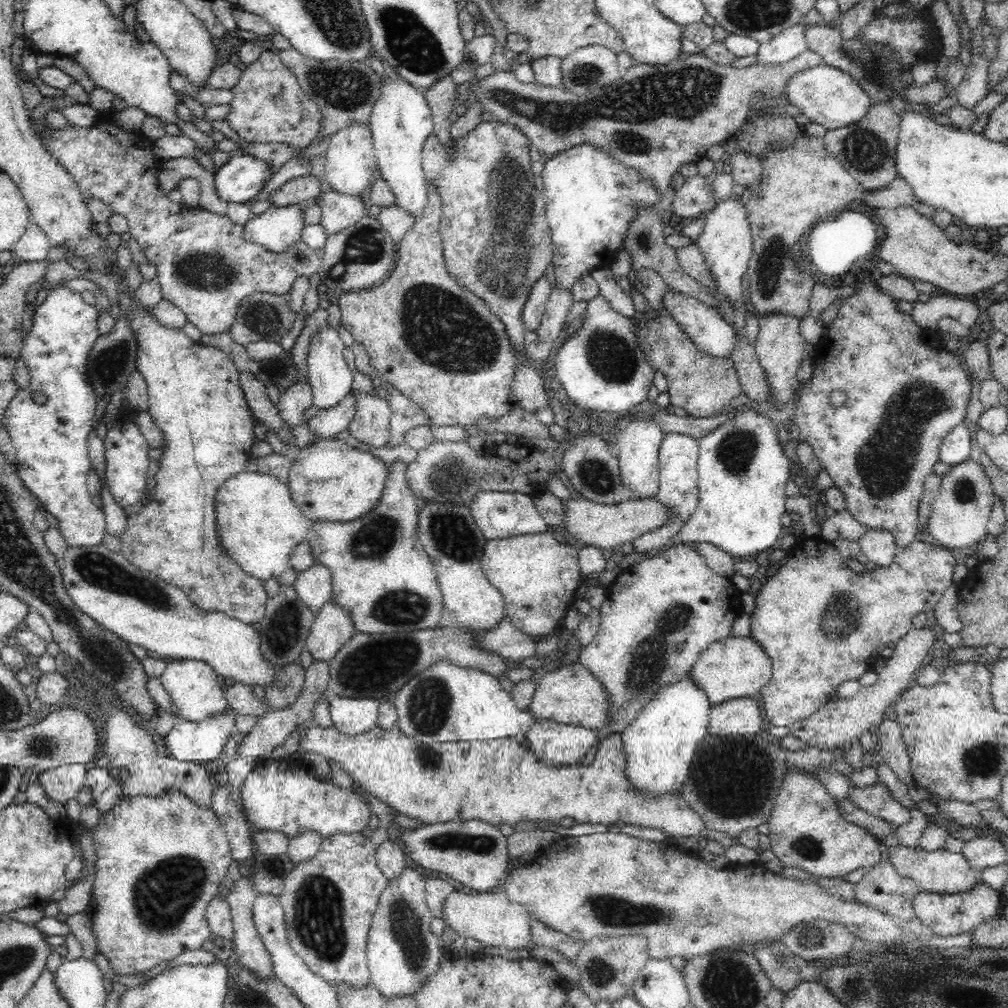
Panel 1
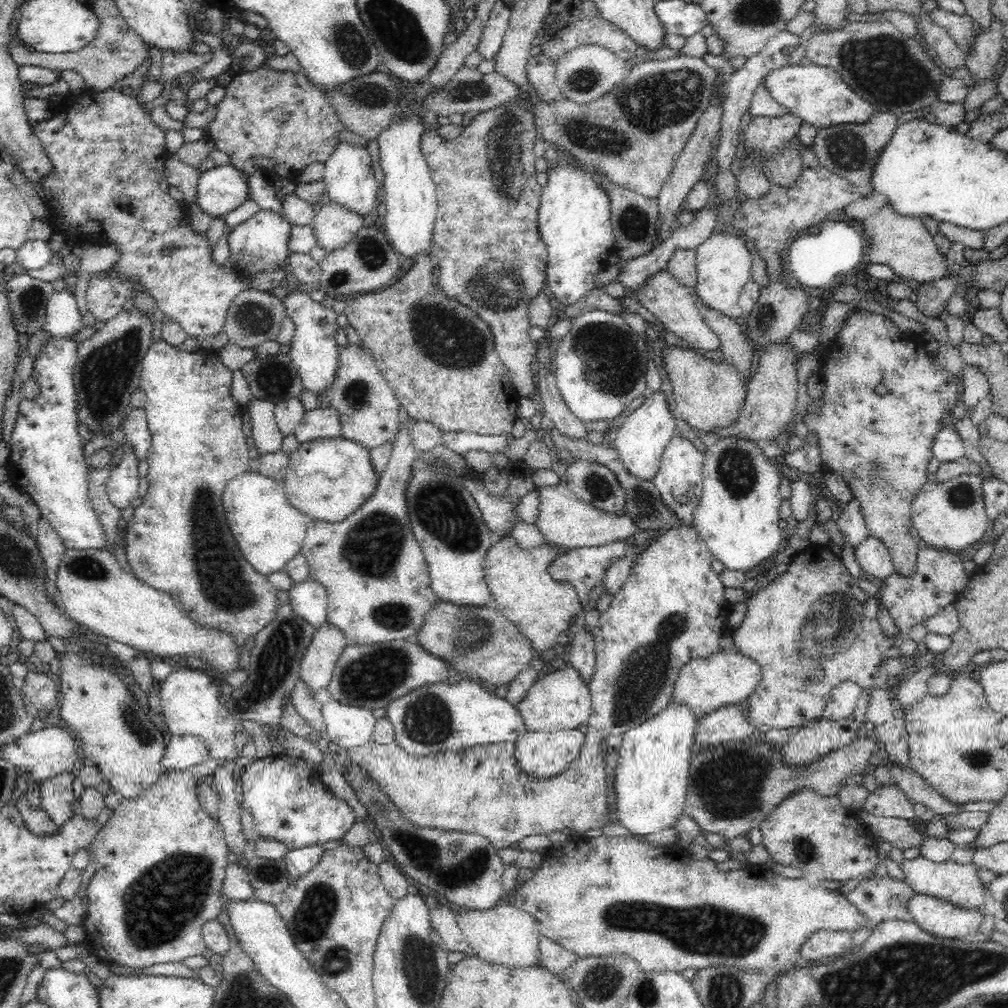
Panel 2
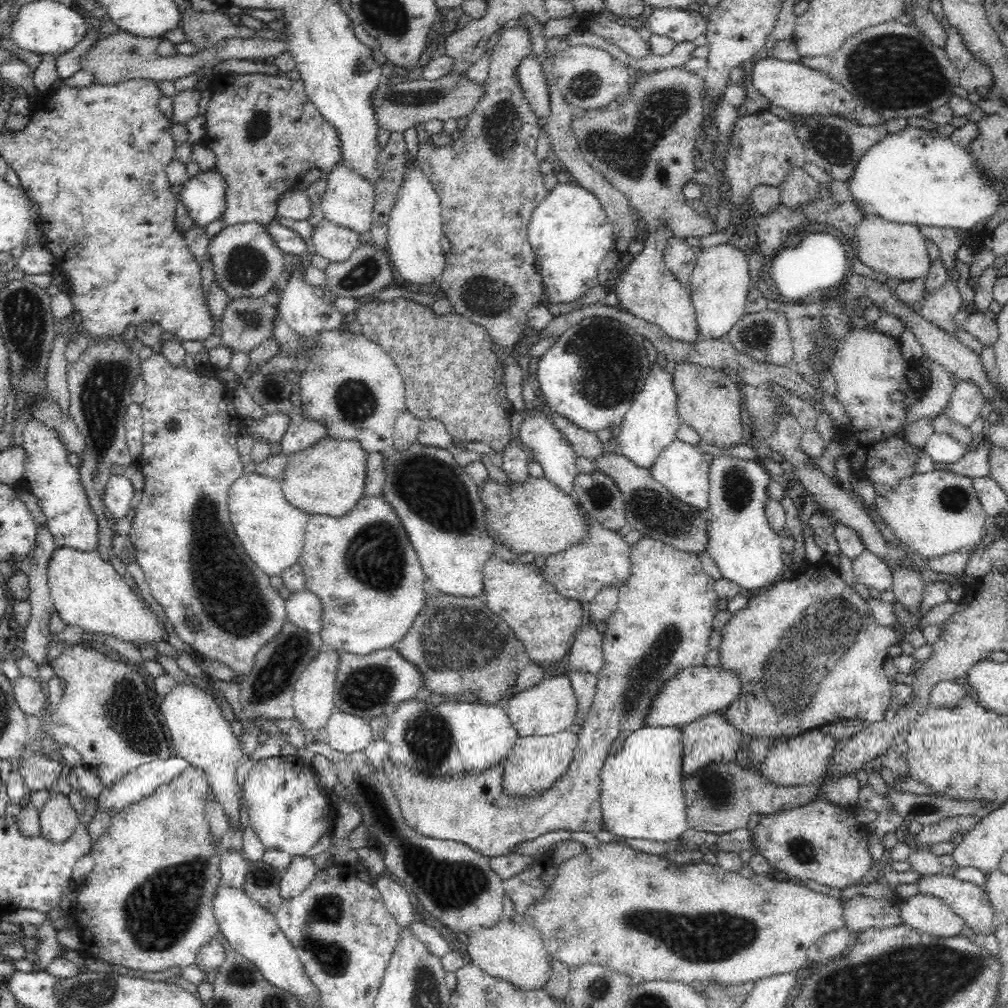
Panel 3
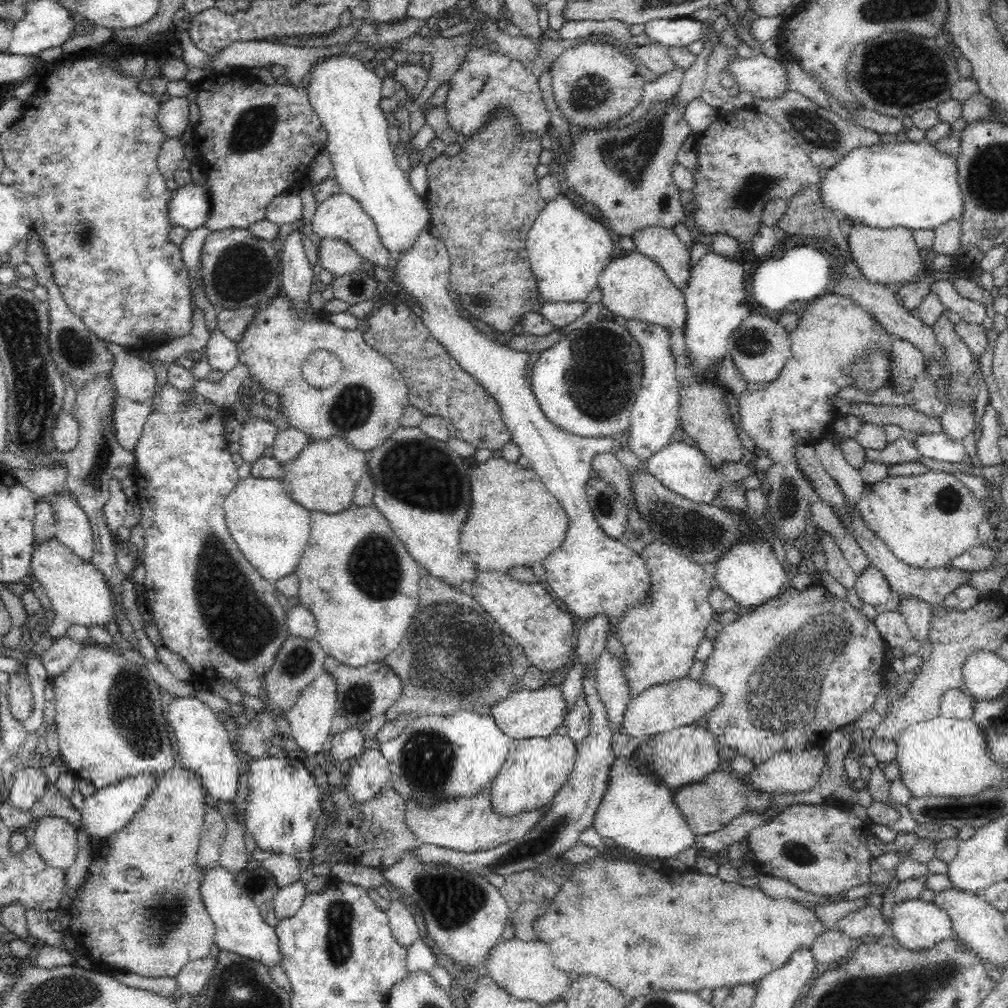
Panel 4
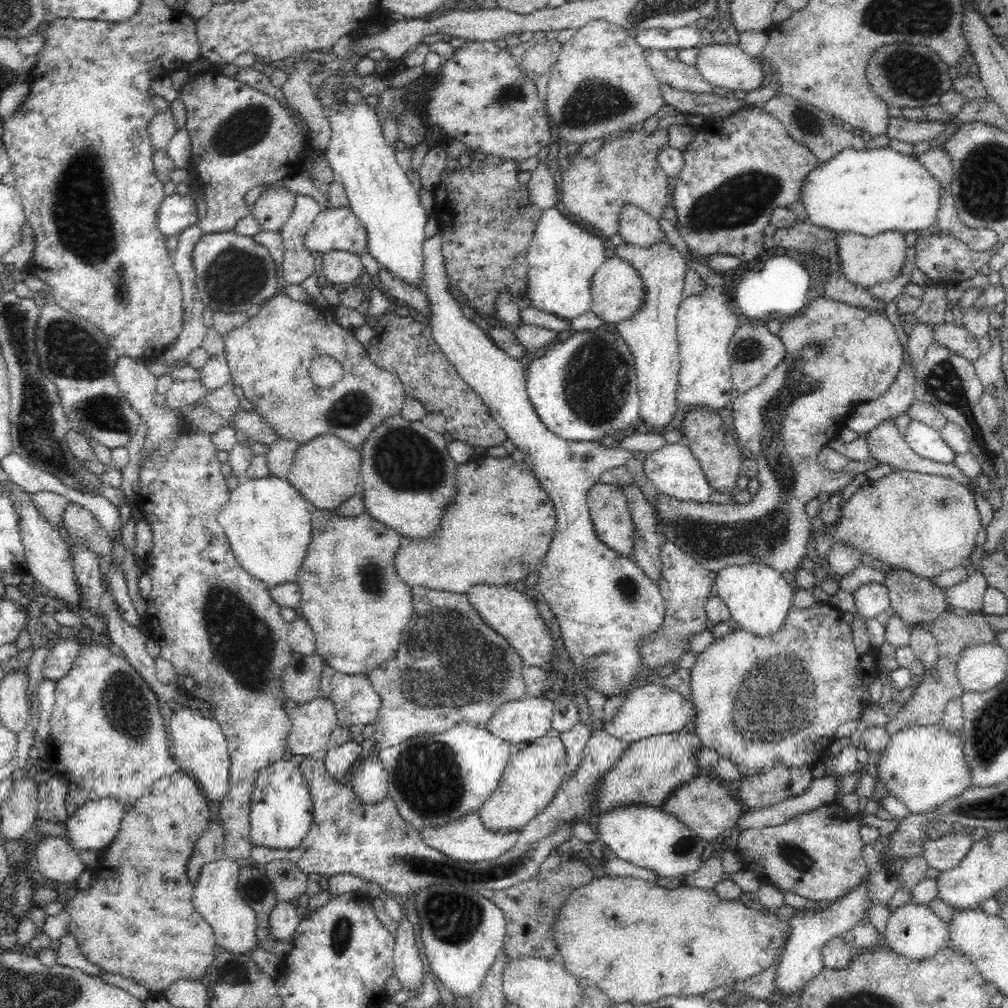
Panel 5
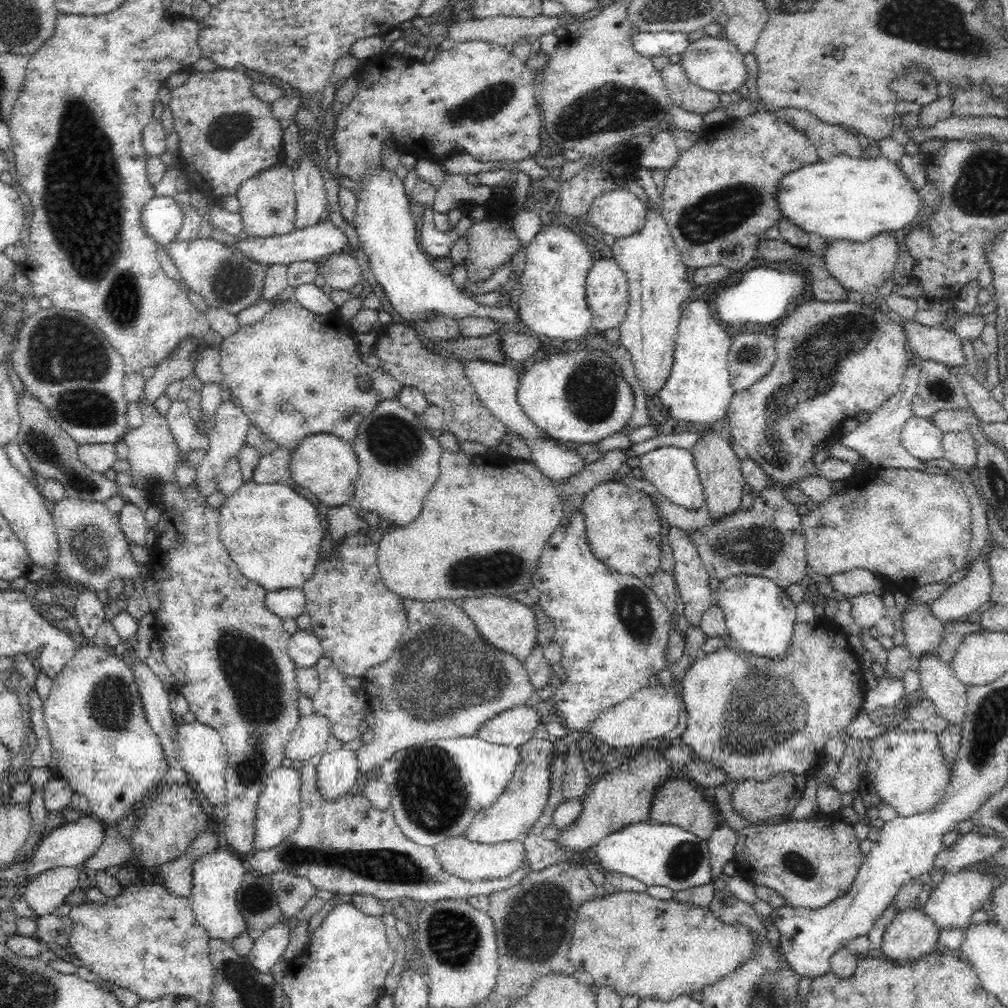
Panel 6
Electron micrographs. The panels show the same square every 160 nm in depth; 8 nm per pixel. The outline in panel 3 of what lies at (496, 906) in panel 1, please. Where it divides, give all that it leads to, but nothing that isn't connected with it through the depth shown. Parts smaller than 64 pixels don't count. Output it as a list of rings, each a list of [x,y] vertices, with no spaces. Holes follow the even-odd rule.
[[[501,918],[495,926],[470,931],[467,936],[470,962],[480,967],[484,973],[524,991],[546,988],[550,980],[551,959],[540,931],[532,925],[526,925],[519,919],[510,921]]]

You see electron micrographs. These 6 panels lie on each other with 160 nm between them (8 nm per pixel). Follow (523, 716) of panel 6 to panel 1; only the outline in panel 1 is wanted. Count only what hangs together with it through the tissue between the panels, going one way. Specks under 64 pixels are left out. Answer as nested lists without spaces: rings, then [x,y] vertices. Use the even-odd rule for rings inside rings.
[[[579,661],[556,671],[550,671],[535,683],[528,714],[538,722],[544,719],[563,726],[588,728],[595,733],[610,732],[607,728],[607,694],[596,678],[592,677],[592,673]]]

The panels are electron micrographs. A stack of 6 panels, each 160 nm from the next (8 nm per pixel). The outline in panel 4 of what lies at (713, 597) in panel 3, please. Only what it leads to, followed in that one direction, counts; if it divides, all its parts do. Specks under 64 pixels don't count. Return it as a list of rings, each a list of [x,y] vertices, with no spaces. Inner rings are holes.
[[[660,541],[650,543],[641,552],[648,574],[651,578],[651,599],[647,603],[636,605],[626,611],[617,624],[618,640],[622,642],[628,662],[620,662],[624,678],[628,681],[632,697],[648,690],[656,684],[662,684],[674,679],[686,677],[688,670],[694,664],[696,646],[704,639],[704,630],[710,624],[714,611],[708,603],[710,591],[715,586],[715,577],[704,571],[704,565],[682,556]],[[490,788],[471,797],[440,801],[429,807],[420,807],[416,801],[408,801],[406,805],[406,822],[414,837],[423,844],[448,848],[452,851],[472,854],[482,852],[525,836],[530,828],[538,822],[544,809],[517,814],[513,817],[500,816],[490,807]]]

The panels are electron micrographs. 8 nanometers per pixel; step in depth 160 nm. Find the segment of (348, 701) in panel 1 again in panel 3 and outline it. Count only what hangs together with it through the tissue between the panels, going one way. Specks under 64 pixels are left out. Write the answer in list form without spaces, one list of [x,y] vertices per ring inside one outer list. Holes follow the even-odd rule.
[[[335,710],[328,720],[326,730],[330,737],[329,747],[350,754],[364,751],[372,741],[372,730],[368,720]]]

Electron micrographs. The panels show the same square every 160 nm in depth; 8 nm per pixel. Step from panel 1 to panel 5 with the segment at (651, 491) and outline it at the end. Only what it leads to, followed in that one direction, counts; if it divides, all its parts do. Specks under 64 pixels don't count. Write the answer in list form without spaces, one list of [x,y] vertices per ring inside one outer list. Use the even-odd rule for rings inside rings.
[[[668,240],[649,248],[624,242],[616,248],[615,257],[626,260],[643,281],[643,304],[638,312],[616,323],[611,329],[618,332],[632,354],[640,395],[639,422],[646,422],[652,432],[662,433],[676,415],[676,386],[680,371],[679,342],[677,339],[677,314],[685,288],[688,264],[676,247]]]

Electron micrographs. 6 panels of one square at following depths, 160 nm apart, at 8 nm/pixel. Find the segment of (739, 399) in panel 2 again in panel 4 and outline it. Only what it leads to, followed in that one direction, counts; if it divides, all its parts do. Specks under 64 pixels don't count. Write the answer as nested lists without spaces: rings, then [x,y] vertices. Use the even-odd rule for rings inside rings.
[[[694,377],[679,379],[680,395],[680,418],[681,428],[694,440],[694,444],[708,459],[710,465],[720,473],[720,468],[724,464],[745,462],[744,456],[747,454],[745,446],[742,445],[734,423],[731,421],[730,411],[724,402],[722,387],[716,387],[712,383],[696,381]]]

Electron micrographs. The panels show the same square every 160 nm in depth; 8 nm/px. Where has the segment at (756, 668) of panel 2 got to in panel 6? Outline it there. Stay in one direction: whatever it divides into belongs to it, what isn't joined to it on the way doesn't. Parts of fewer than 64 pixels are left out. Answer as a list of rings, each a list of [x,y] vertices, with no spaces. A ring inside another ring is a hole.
[[[654,683],[652,686],[640,689],[635,692],[627,700],[608,708],[606,712],[600,714],[591,726],[590,735],[596,737],[597,743],[608,745],[614,749],[622,751],[639,751],[650,741],[660,740],[668,732],[673,731],[679,724],[680,696],[676,696],[676,688],[668,686],[665,688],[660,683]]]

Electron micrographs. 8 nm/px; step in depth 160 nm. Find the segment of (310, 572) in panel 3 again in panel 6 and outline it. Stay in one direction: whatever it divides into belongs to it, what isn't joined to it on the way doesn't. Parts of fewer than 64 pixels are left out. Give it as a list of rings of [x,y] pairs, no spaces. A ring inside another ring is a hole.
[[[356,533],[344,539],[334,548],[328,560],[324,558],[319,560],[314,571],[315,575],[304,583],[302,588],[307,602],[305,612],[310,614],[311,618],[310,631],[320,639],[324,657],[332,659],[346,677],[362,677],[369,668],[388,660],[408,628],[406,611],[401,603],[402,597],[388,591],[378,571],[376,564],[378,545],[375,538]]]

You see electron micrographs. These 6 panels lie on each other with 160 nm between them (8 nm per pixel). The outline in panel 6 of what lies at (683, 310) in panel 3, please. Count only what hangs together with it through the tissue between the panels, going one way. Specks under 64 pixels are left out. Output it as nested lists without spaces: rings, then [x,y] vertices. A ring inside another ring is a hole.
[[[597,257],[585,281],[593,332],[618,329],[629,308],[629,289],[625,273],[611,258]]]

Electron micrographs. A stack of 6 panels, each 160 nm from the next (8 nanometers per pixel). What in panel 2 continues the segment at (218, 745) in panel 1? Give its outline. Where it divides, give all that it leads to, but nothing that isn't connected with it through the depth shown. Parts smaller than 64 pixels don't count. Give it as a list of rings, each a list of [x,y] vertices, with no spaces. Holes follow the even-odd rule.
[[[172,736],[160,760],[163,772],[176,773],[203,763],[208,756],[205,745],[194,736]]]

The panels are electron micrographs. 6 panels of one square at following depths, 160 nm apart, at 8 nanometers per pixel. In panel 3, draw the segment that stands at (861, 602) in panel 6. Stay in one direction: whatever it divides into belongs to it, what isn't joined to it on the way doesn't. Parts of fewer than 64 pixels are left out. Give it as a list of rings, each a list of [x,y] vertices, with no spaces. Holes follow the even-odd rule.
[[[865,550],[853,560],[852,565],[857,582],[864,584],[869,590],[877,590],[880,593],[892,590],[892,570],[872,551]]]

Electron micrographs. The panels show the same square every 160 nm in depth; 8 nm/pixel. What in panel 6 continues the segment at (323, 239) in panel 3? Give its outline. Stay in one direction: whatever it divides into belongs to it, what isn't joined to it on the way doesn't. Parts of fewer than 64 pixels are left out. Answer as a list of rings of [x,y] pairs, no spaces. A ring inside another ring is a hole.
[[[333,255],[323,264],[319,273],[326,279],[325,284],[333,290],[349,291],[355,285],[363,283],[358,262],[348,255]]]

